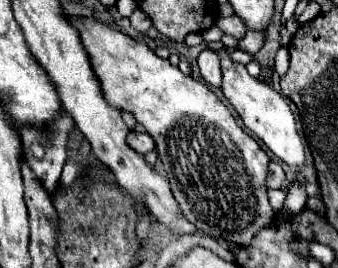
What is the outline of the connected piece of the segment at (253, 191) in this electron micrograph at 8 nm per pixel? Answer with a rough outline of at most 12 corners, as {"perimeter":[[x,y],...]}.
{"perimeter":[[95,18],[103,94],[153,136],[187,220],[249,246],[269,156],[201,80]]}

